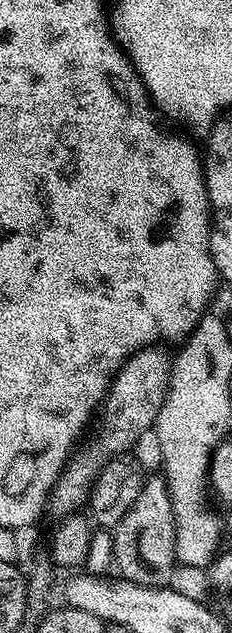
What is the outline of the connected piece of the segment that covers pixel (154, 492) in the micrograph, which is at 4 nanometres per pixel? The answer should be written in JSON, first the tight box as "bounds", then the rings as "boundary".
{"bounds":[110,474,176,587],"boundary":[[[161,474],[143,478],[136,501],[112,528],[110,551],[114,554],[114,567],[119,576],[145,587],[164,587],[171,582],[170,574],[176,568],[174,558],[174,510],[168,485]]]}

